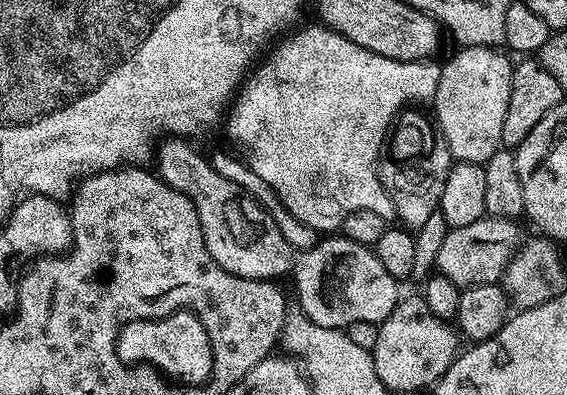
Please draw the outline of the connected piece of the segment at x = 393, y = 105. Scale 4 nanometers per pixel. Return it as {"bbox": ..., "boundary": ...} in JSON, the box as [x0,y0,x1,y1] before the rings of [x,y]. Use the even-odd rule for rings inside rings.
{"bbox":[230,26,442,234],"boundary":[[[317,26],[318,28],[306,28],[303,32],[295,34],[291,40],[286,40],[279,46],[278,50],[269,58],[268,64],[255,76],[250,88],[243,90],[234,106],[230,116],[230,136],[250,155],[248,157],[249,168],[260,175],[268,185],[272,186],[280,200],[292,212],[292,214],[302,223],[306,223],[319,234],[330,234],[341,229],[346,216],[354,211],[362,211],[365,208],[377,209],[379,207],[377,196],[383,195],[382,184],[377,178],[370,180],[354,180],[357,176],[362,176],[366,168],[373,169],[378,162],[378,153],[384,147],[384,141],[395,123],[396,117],[413,100],[433,101],[436,94],[436,86],[440,82],[440,70],[442,64],[429,60],[393,60],[384,58],[380,54],[372,54],[372,50],[364,50],[364,46],[356,46],[348,38],[344,38],[339,32],[334,31],[329,26]]]}

